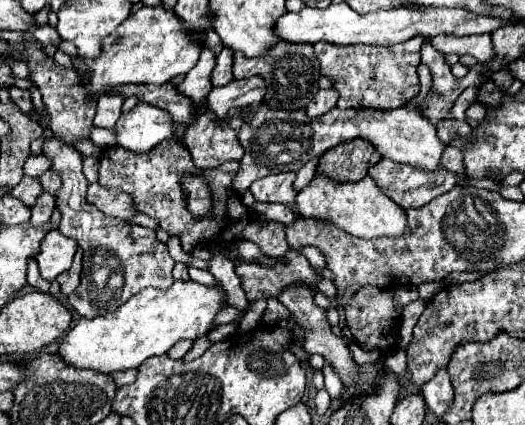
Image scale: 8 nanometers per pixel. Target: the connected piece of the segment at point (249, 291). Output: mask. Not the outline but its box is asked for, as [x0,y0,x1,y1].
[225,250,315,302]

